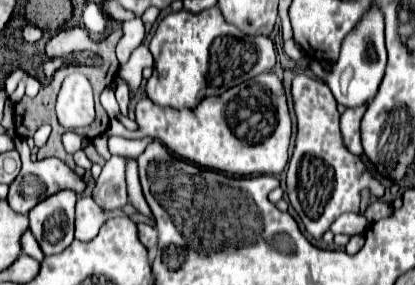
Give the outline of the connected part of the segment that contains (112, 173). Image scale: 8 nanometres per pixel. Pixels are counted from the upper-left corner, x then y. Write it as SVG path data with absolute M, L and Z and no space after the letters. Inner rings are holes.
M112 156L102 168L102 174L94 188L94 200L104 210L122 208L128 202L124 166L126 166L126 158Z

